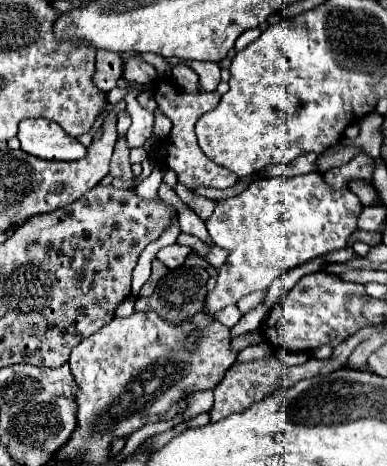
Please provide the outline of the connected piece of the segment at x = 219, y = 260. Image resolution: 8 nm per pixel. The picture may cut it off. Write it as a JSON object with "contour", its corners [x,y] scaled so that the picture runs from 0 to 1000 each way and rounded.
{"contour":[[[545,524],[545,528],[540,528],[540,541],[535,541],[535,549],[530,549],[530,558],[535,558],[550,575],[566,575],[566,571],[581,562],[581,554],[587,554],[587,536],[566,532],[561,524]]]}

